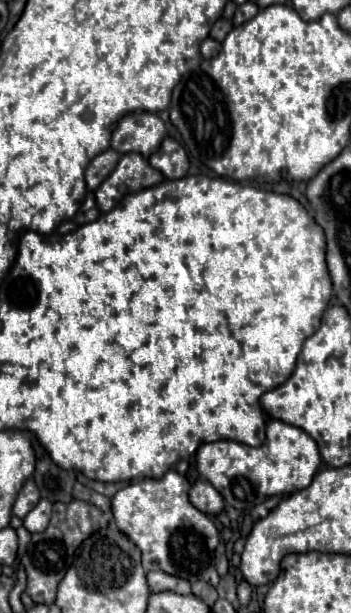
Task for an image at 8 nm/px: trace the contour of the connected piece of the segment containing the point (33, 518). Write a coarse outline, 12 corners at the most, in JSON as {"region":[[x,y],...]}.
{"region":[[42,498],[24,518],[28,532],[48,526],[52,504]]}

